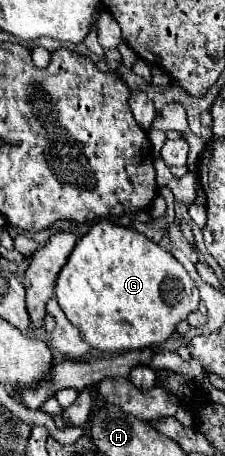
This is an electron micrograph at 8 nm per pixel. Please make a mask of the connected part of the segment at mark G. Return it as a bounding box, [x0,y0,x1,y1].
[56,221,200,351]

